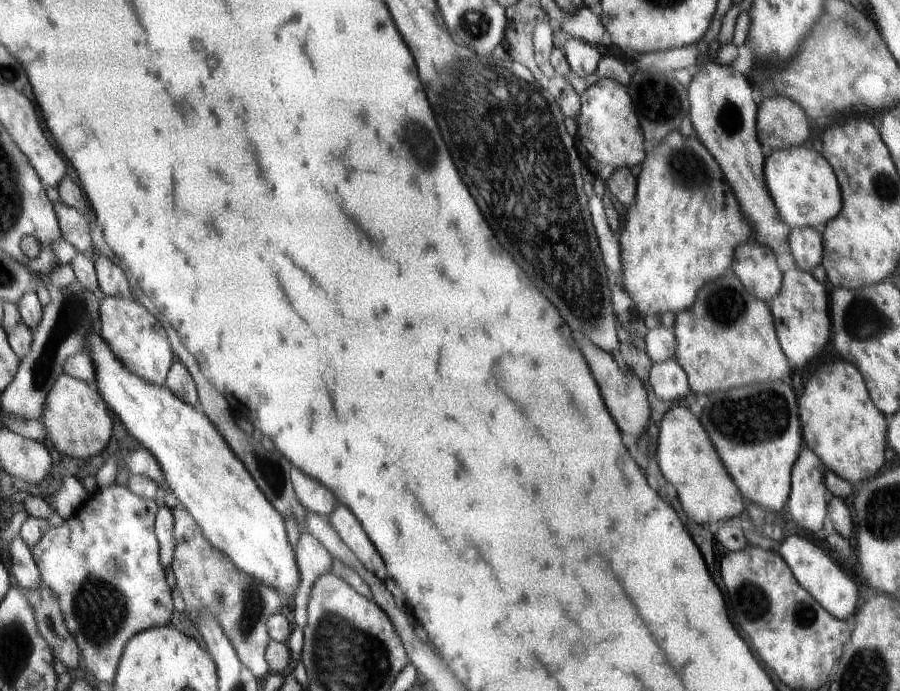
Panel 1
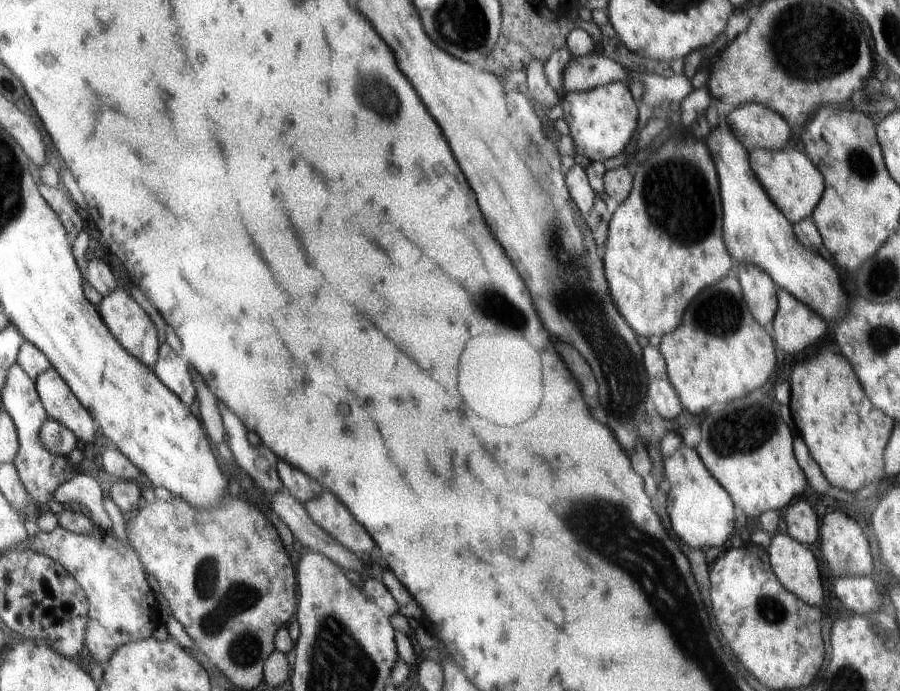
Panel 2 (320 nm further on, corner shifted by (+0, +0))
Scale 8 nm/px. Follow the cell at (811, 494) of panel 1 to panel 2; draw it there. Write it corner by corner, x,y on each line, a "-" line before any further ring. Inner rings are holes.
798,499
785,509
787,532
799,543
814,544
818,540
818,518
808,500

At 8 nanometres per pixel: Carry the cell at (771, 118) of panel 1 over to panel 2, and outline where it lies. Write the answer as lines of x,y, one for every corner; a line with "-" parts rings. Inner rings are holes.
760,103
737,106
728,114
726,124
747,150
782,150
790,136
789,123
770,107

